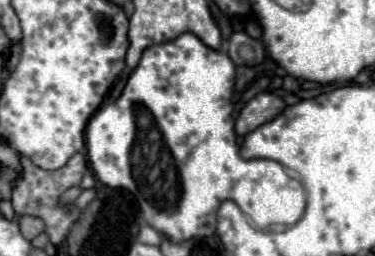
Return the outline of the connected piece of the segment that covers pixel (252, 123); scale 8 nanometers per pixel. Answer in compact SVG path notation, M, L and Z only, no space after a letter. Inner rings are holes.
M259 93L255 95L239 113L235 131L237 135L247 135L253 129L261 127L267 121L273 121L285 109L285 101L273 93Z

